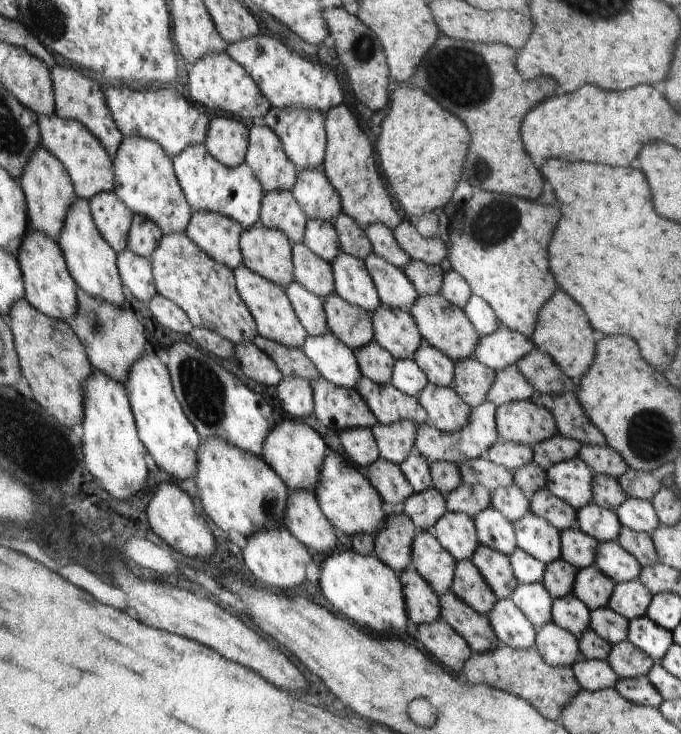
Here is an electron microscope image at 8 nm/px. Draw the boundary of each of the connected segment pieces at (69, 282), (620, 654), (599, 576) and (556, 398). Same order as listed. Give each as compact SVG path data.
M29 228L22 246L16 252L26 283L25 300L36 310L58 321L73 323L77 309L77 284L67 269L58 241L39 230Z
M628 639L612 646L607 661L620 679L642 677L654 666L652 658L637 649Z
M592 564L588 568L576 572L573 592L592 610L606 607L615 586L616 584L611 578Z
M534 391L531 401L545 406L552 413L560 434L576 439L582 445L604 446L607 444L601 430L582 410L577 396L568 391L559 395L545 395Z

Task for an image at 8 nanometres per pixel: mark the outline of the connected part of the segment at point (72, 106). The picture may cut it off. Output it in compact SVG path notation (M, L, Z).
M57 64L51 70L51 79L55 94L55 114L65 119L80 121L101 142L113 160L125 136L115 125L103 93L103 86L92 78L82 76L72 67Z

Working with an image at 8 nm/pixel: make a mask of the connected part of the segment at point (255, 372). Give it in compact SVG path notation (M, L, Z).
M253 341L235 346L235 356L240 362L242 372L250 379L266 386L277 386L283 379L276 363Z

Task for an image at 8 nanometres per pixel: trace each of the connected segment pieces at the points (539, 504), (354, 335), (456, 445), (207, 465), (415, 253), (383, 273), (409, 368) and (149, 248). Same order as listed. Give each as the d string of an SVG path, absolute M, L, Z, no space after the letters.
M547 487L537 490L529 500L531 511L545 518L552 526L560 532L576 525L577 512L564 500L560 500Z
M336 292L324 298L323 307L329 330L353 351L374 340L371 314L367 310L351 305Z
M484 401L480 406L471 409L471 416L462 429L451 433L442 432L432 424L417 425L414 451L420 453L430 464L448 461L457 466L462 465L464 461L484 456L487 450L500 440L495 417L497 409L493 402Z
M213 435L205 438L197 450L197 473L194 479L205 514L222 530L236 530L248 538L259 530L284 528L290 490L262 456L249 453Z
M405 218L393 231L397 243L411 259L440 265L448 256L446 241L439 236L424 238L411 219Z
M374 252L367 254L363 261L382 304L393 309L410 310L419 294L403 271Z
M413 357L395 362L391 383L404 394L416 397L429 383L426 374Z
M135 213L129 228L127 248L134 254L150 259L163 236L158 225L150 221L148 217L142 217L141 214Z

